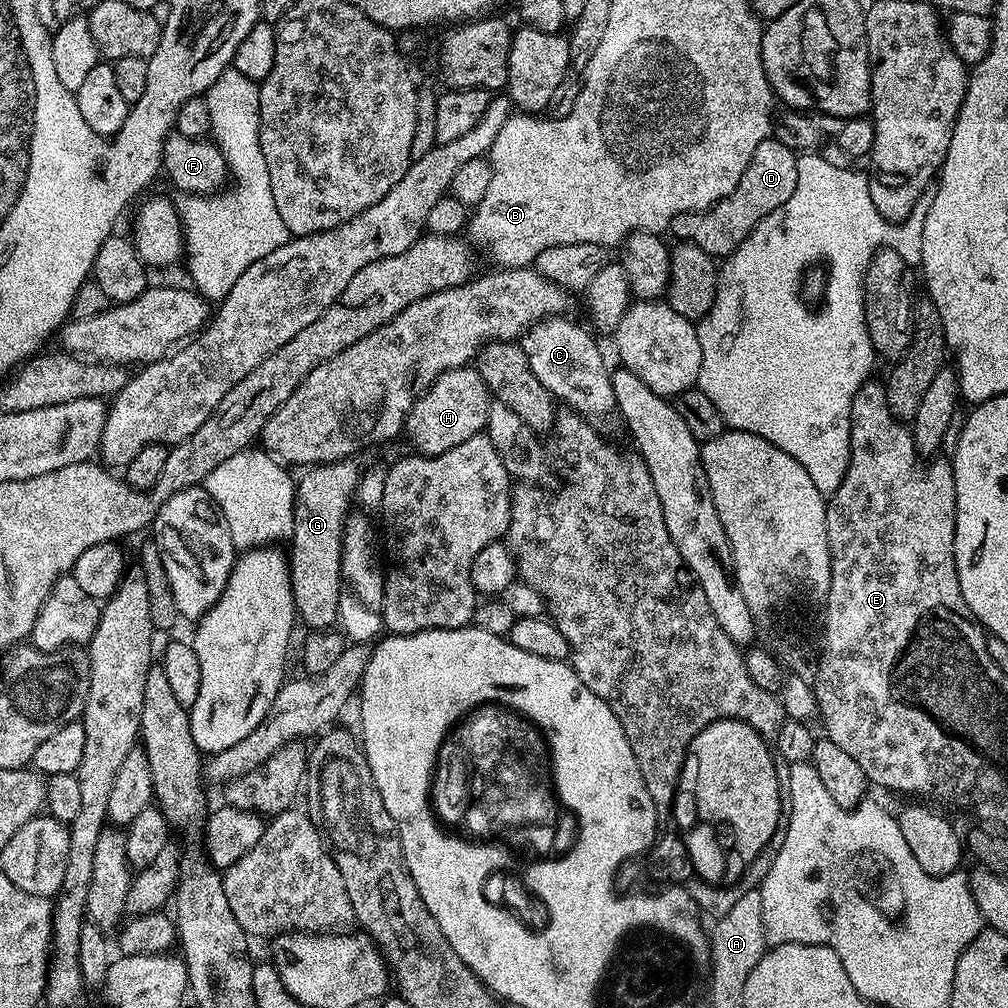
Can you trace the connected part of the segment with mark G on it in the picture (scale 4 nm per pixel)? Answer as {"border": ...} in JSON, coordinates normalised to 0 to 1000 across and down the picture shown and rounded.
{"border":[[[352,455],[333,456],[329,460],[315,460],[305,465],[306,468],[302,473],[297,473],[294,480],[294,499],[290,502],[290,531],[288,533],[288,541],[290,540],[290,548],[285,549],[286,564],[288,565],[288,577],[290,578],[290,588],[292,589],[292,601],[294,609],[299,620],[303,619],[306,625],[325,625],[336,616],[337,613],[337,592],[339,590],[339,580],[341,579],[341,570],[339,569],[339,546],[341,545],[341,518],[347,511],[345,503],[351,500],[351,493],[354,491],[359,473],[359,464],[353,461]]]}

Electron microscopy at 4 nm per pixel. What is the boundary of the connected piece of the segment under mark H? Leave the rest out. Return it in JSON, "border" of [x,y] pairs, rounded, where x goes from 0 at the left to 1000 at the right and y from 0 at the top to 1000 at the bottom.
{"border":[[[461,363],[451,365],[445,369],[438,370],[434,377],[420,386],[421,394],[414,396],[405,409],[403,418],[403,433],[409,436],[409,440],[414,449],[418,452],[434,452],[442,446],[450,446],[462,435],[470,435],[477,432],[484,423],[484,402],[486,400],[486,390],[480,377],[476,374],[471,364]]]}

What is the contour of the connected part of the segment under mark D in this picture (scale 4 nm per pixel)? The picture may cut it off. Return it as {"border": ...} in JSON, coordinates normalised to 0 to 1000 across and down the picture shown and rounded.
{"border":[[[768,137],[757,139],[748,149],[748,157],[744,157],[744,165],[740,165],[740,173],[728,185],[728,188],[720,196],[716,196],[706,206],[699,210],[678,210],[667,217],[665,230],[668,230],[675,240],[686,240],[698,249],[701,254],[717,256],[723,254],[731,244],[784,192],[788,192],[788,185],[792,181],[792,165],[790,164],[791,152],[776,145]]]}

